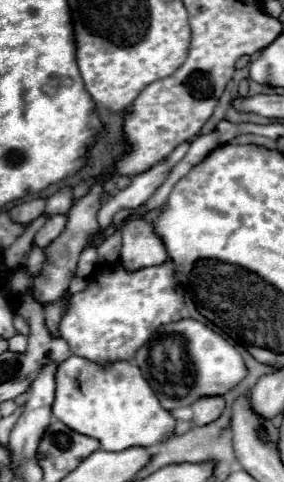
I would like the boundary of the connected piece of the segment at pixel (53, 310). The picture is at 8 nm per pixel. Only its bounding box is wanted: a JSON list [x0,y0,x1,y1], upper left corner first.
[45,299,65,335]

